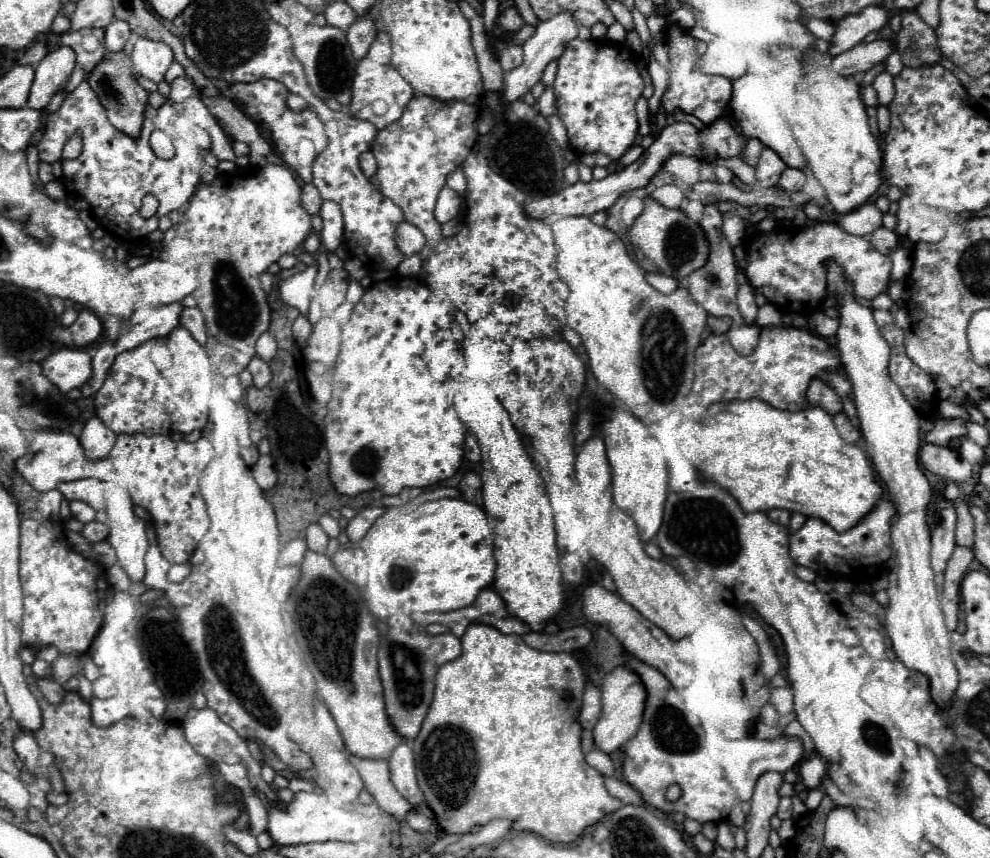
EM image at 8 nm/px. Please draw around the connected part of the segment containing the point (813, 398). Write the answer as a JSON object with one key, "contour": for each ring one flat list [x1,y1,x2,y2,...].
{"contour":[[812,379,810,387,808,387,808,393,806,393,806,399,812,403,812,405,818,405,822,407,824,411,828,411,830,415,842,411,842,401,840,397,836,395,836,391,826,385,822,379]]}

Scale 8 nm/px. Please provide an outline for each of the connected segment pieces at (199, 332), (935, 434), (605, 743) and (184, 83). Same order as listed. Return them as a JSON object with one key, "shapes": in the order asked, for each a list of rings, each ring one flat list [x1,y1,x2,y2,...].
{"shapes":[[[184,307,182,315,180,315,180,325,186,327,192,337,200,343,200,345,206,345,206,325,204,325,204,315,198,307]],[[938,417,934,421,934,429,926,433,926,441,934,443,934,445,948,445,950,439,958,437,958,435,966,435,966,427,962,419,944,419]],[[616,667,612,673,608,673,602,679,600,691,602,691,602,717,594,727,594,745,596,749,610,755,616,749,620,749,628,739,632,739,632,735,636,735,644,711,646,691,644,685,640,683,640,677,628,667]],[[178,77,170,85,172,85,172,91,170,91,170,97,168,99,172,103,184,103,188,97,194,97,196,95,194,93,194,85,192,85,192,81,188,77]]]}

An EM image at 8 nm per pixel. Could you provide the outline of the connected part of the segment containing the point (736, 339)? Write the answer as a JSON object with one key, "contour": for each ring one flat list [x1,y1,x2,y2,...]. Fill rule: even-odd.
{"contour":[[732,327,728,333,728,339,732,343,732,347,740,353,740,355,750,355,758,343,758,335,760,335,760,327]]}

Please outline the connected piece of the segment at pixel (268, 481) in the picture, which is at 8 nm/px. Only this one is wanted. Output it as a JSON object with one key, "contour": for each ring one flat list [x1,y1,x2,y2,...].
{"contour":[[260,455,258,463,252,467,252,475,256,479,256,483,266,491,272,489,276,485,276,471,274,471,274,463,268,455]]}

